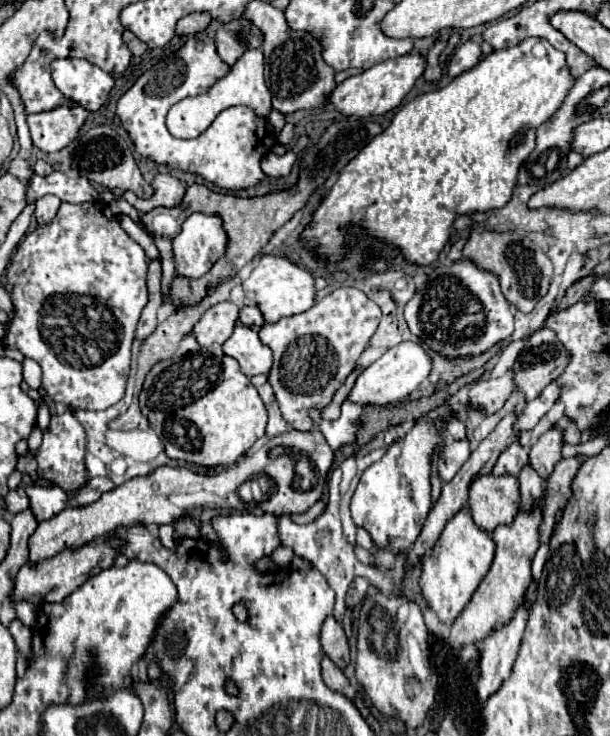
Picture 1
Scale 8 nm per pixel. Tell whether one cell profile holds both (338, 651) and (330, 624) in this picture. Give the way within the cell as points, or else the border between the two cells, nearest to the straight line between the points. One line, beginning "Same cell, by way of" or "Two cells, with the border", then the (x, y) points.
Same cell, by way of (331, 638)

